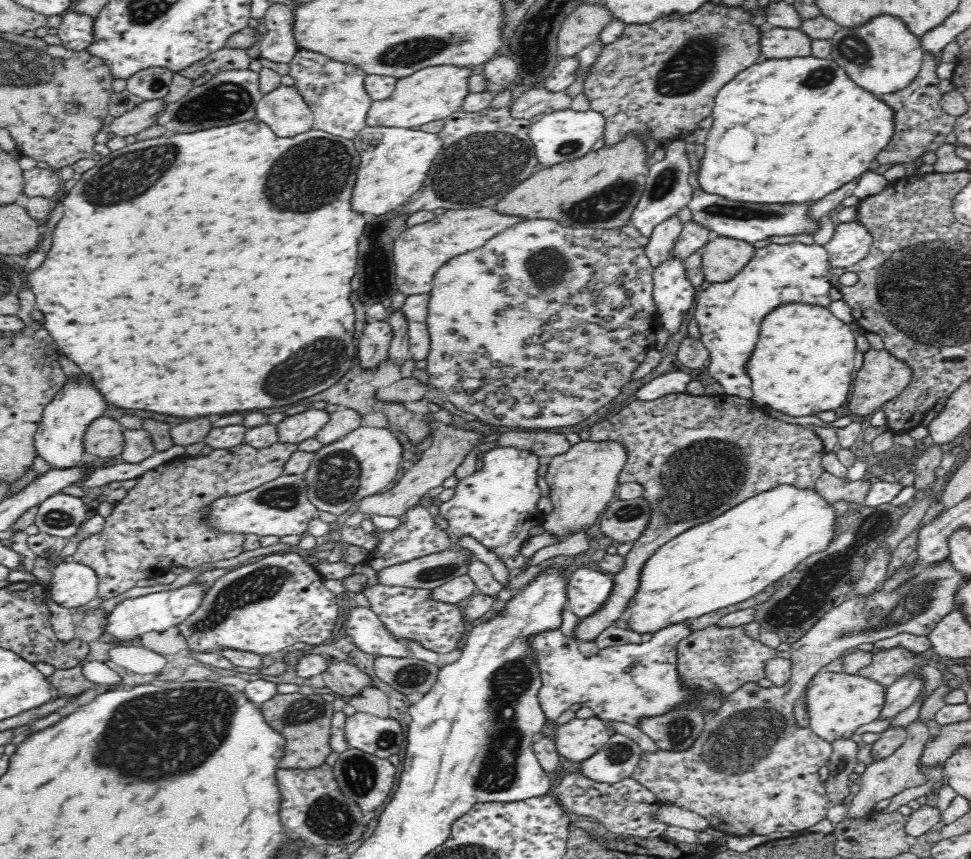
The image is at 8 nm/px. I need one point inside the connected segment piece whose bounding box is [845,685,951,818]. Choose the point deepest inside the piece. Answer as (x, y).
(884, 778)

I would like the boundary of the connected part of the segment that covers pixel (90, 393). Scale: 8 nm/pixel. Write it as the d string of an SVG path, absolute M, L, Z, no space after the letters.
M67 377L67 382L59 394L47 404L42 421L34 435L34 447L38 457L44 459L51 468L72 468L81 464L85 452L83 440L85 432L94 420L103 416L106 410L104 398L92 386L88 378L74 380Z

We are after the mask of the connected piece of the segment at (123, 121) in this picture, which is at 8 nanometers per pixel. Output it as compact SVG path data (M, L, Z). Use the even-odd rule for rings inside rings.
M162 99L144 101L136 108L125 112L122 116L115 117L106 129L115 136L123 136L131 140L135 134L156 124L156 115L165 108L166 104Z

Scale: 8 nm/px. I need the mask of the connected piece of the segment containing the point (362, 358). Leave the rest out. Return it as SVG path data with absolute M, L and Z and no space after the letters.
M388 320L366 323L359 337L357 363L366 368L377 368L389 356L393 330Z

